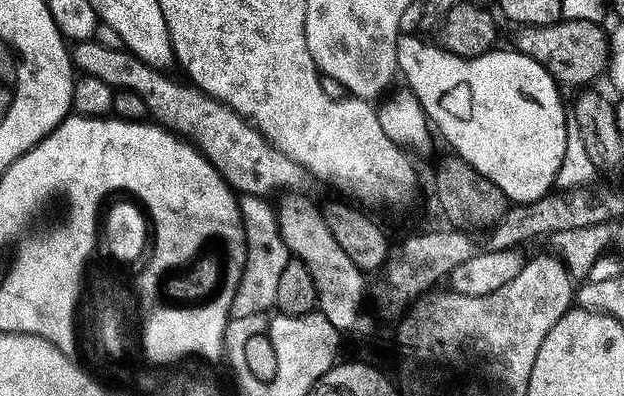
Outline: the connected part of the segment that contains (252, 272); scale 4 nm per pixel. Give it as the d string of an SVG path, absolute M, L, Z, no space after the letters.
M242 195L240 197L239 204L240 204L240 210L241 210L241 217L244 220L245 236L248 240L248 262L245 265L244 276L243 276L243 280L240 282L239 292L236 294L235 304L232 306L231 316L233 318L239 318L239 317L247 318L247 316L268 313L269 311L272 311L274 309L274 306L276 305L277 298L278 298L280 277L283 276L283 271L285 268L287 268L287 264L291 260L291 255L290 255L289 249L287 248L285 244L285 241L283 241L282 236L281 236L281 229L278 224L276 209L274 207L271 208L269 206L270 203L266 199L251 197L249 195Z

